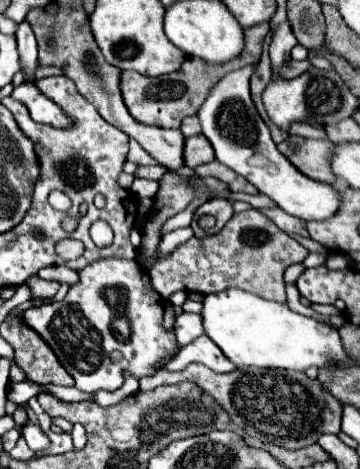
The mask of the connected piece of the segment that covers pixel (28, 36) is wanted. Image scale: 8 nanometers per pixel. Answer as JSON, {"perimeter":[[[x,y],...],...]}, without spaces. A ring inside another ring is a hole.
{"perimeter":[[[23,20],[19,26],[17,26],[17,48],[20,55],[21,71],[25,72],[27,76],[31,76],[35,72],[38,63],[38,46],[37,40],[35,40],[35,34],[29,26],[27,20]]]}

